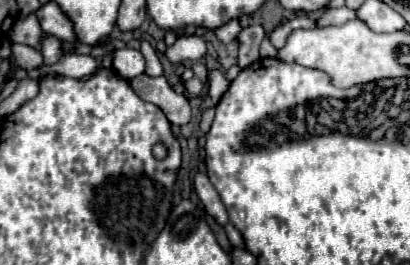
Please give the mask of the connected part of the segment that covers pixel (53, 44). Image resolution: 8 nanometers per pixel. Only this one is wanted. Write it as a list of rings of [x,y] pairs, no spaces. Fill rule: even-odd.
[[[46,36],[44,42],[42,42],[42,56],[44,56],[46,64],[56,62],[62,56],[62,52],[60,52],[60,40],[54,38],[54,36]]]

